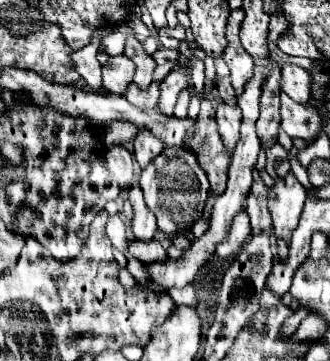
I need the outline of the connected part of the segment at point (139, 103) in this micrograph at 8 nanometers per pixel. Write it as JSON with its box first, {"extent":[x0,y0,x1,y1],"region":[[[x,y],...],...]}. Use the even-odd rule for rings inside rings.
{"extent":[125,81,160,110],"region":[[[154,81],[147,90],[140,90],[135,84],[131,84],[129,90],[127,90],[127,94],[125,94],[125,98],[127,98],[132,105],[142,110],[157,108],[160,97],[159,85],[158,82]]]}

